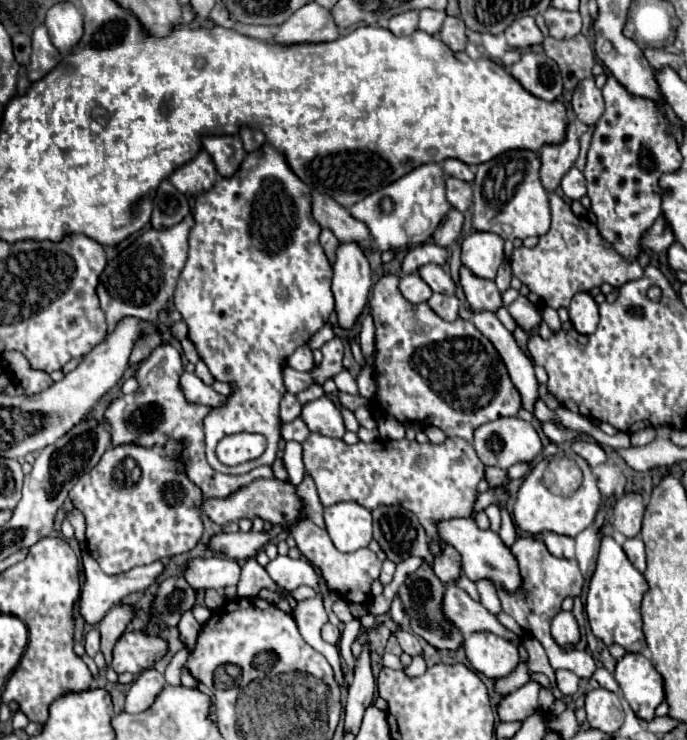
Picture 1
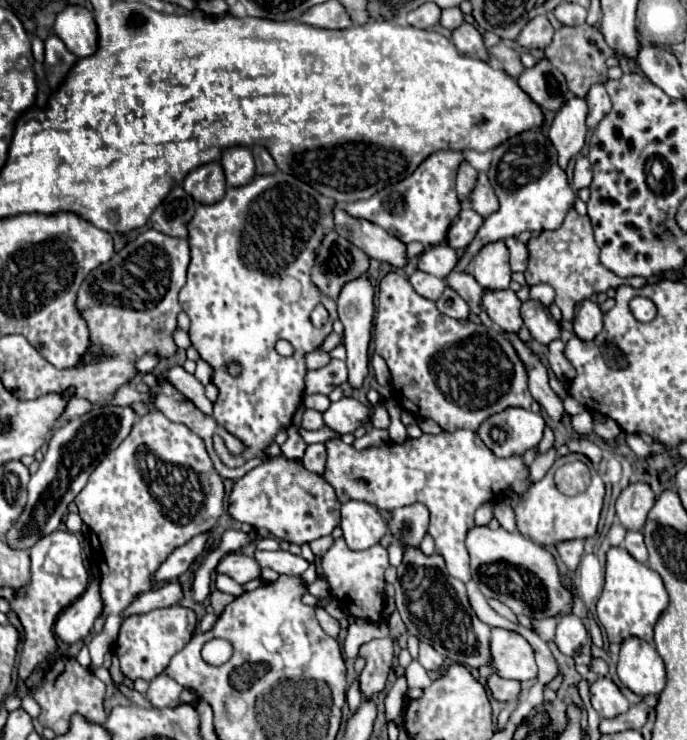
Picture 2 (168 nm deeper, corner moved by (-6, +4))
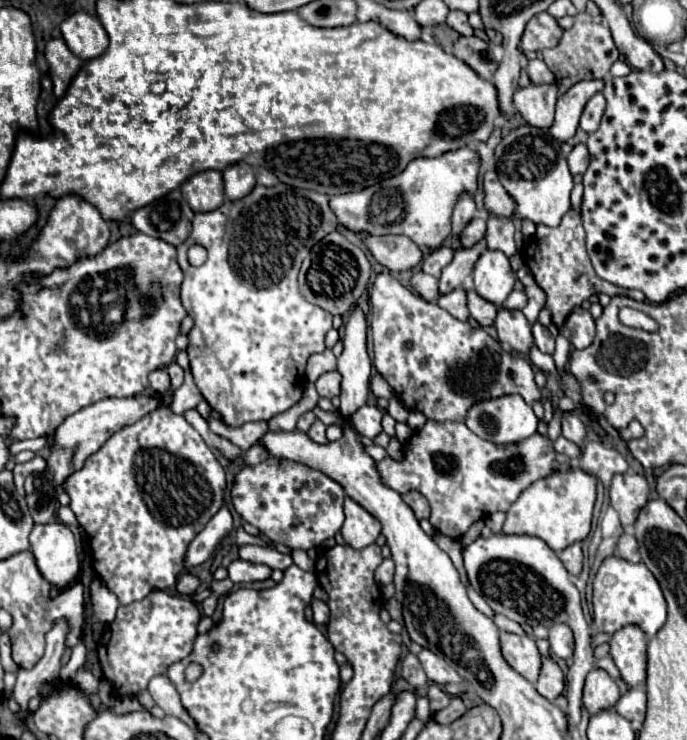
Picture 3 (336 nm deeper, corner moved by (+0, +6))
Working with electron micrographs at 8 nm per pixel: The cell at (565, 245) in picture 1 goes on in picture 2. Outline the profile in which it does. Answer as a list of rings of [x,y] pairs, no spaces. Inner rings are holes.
[[[576,210],[568,212],[564,224],[558,230],[542,232],[538,238],[532,238],[528,242],[528,252],[530,252],[530,260],[528,260],[528,270],[524,272],[526,282],[530,286],[540,282],[550,284],[556,290],[556,306],[560,308],[564,320],[572,320],[576,304],[588,300],[596,290],[606,292],[608,288],[618,288],[622,284],[628,284],[632,288],[642,288],[646,284],[644,278],[620,280],[620,276],[608,272],[608,268],[600,264],[598,260],[600,248],[596,248],[590,220],[588,216],[580,216]]]

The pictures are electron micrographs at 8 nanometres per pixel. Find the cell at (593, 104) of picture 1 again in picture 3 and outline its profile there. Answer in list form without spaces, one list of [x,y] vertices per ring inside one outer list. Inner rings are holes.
[[[598,92],[598,94],[594,94],[590,100],[588,100],[588,104],[586,104],[586,108],[584,108],[584,112],[582,112],[582,118],[580,118],[580,128],[584,130],[584,132],[594,132],[596,128],[598,128],[598,124],[600,124],[600,118],[602,118],[602,114],[604,114],[604,108],[606,108],[606,98]]]

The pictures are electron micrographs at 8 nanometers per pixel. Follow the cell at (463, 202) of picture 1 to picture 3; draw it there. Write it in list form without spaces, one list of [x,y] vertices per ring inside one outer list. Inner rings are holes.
[[[496,172],[484,174],[484,212],[492,216],[512,216],[514,200],[498,182]]]

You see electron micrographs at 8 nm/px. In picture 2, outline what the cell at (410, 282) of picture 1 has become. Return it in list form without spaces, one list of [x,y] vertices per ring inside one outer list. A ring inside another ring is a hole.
[[[416,270],[416,272],[412,274],[410,284],[414,286],[414,290],[416,290],[420,296],[424,296],[424,298],[428,298],[428,300],[434,300],[434,302],[442,296],[442,292],[444,292],[444,288],[446,288],[444,280],[436,278],[436,276],[432,276],[432,274],[420,272],[420,270]]]

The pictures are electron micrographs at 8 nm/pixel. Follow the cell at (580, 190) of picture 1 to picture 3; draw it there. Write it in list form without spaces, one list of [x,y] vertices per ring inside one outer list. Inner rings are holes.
[[[584,144],[574,146],[574,150],[568,154],[568,166],[570,166],[572,176],[584,174],[588,168],[588,162],[590,162],[590,154],[588,154],[588,148]]]

